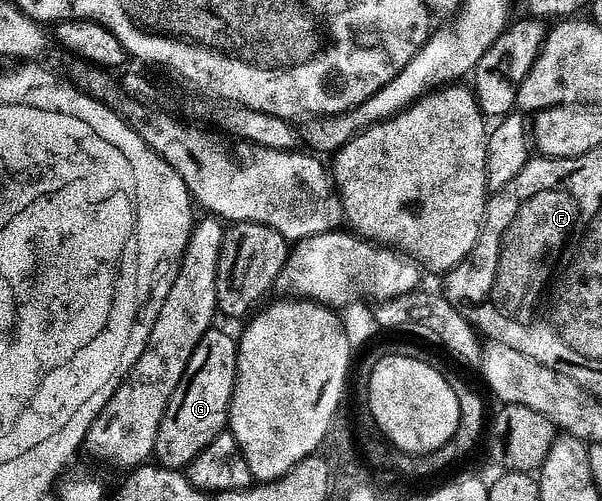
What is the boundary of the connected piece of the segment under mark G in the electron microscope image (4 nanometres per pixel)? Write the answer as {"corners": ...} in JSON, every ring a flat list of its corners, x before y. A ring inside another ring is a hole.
{"corners":[[214,328,208,330,187,364,187,372,171,396,169,406,159,428,155,458,166,470,184,471,215,440,226,433,229,425,229,409,233,393,237,387,237,351,239,342,225,330]]}

